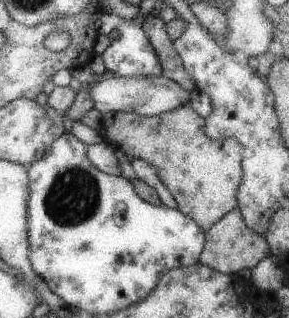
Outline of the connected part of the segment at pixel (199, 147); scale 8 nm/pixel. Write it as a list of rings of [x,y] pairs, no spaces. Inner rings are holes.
[[[185,104],[152,116],[105,113],[99,131],[109,144],[124,152],[129,162],[136,158],[153,166],[157,178],[174,198],[176,209],[205,232],[227,212],[238,208],[236,192],[243,176],[244,159],[237,141],[211,140],[205,136],[203,126],[204,118]]]

